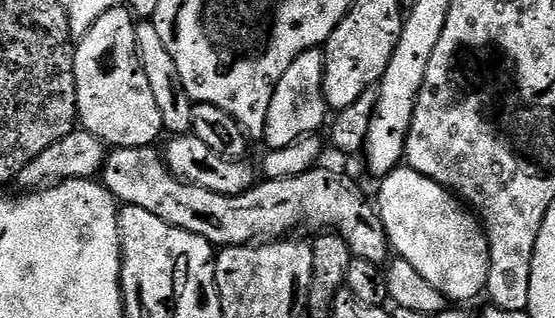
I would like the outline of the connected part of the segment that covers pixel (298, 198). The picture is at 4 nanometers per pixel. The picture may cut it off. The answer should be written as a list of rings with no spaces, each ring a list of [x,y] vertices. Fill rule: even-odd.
[[[136,146],[113,148],[106,153],[99,178],[118,203],[143,208],[175,228],[203,236],[203,240],[217,248],[244,246],[258,240],[281,240],[306,222],[313,232],[341,235],[354,258],[381,264],[390,257],[389,237],[370,199],[368,202],[359,191],[352,190],[333,170],[314,168],[294,178],[261,180],[247,192],[227,196],[182,182],[170,172],[164,157],[155,151],[147,146]]]

